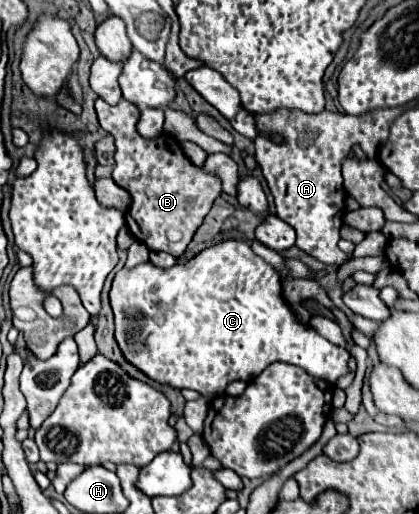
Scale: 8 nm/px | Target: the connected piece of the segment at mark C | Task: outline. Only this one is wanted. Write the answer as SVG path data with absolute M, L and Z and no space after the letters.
M237 239L207 247L191 261L177 263L169 269L155 267L151 261L135 265L133 269L123 267L117 271L109 293L115 313L115 341L123 357L149 379L173 389L193 389L203 397L223 395L231 381L249 383L275 361L297 365L313 377L331 379L331 383L335 383L349 371L349 353L329 343L293 313L281 293L279 273L269 267L271 265L265 263L249 243Z

